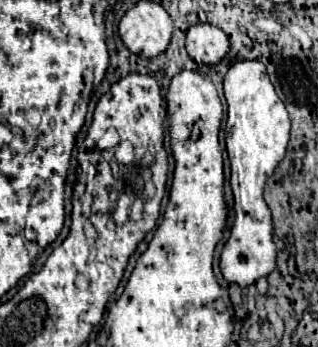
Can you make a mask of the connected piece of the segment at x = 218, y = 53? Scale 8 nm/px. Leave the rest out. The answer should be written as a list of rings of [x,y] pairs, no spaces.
[[[195,24],[187,32],[187,52],[197,64],[219,64],[229,52],[229,38],[211,24]]]

